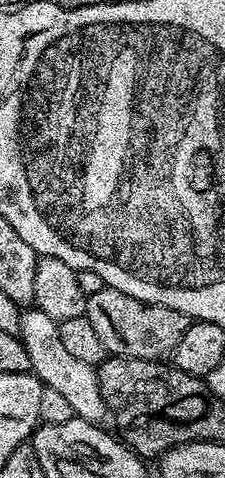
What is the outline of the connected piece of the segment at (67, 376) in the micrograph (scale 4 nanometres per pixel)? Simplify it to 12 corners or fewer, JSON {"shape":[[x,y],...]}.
{"shape":[[21,313],[19,337],[33,374],[78,419],[102,423],[108,408],[96,367],[68,353],[58,321]]}

